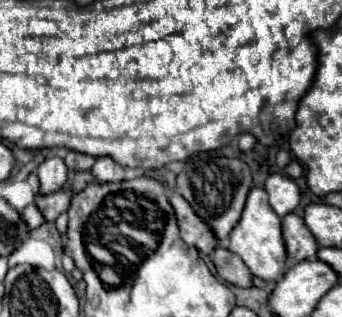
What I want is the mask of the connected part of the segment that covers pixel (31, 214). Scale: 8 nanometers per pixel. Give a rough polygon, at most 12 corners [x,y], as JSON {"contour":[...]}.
{"contour":[[36,205],[22,209],[20,217],[28,229],[36,229],[44,223]]}

